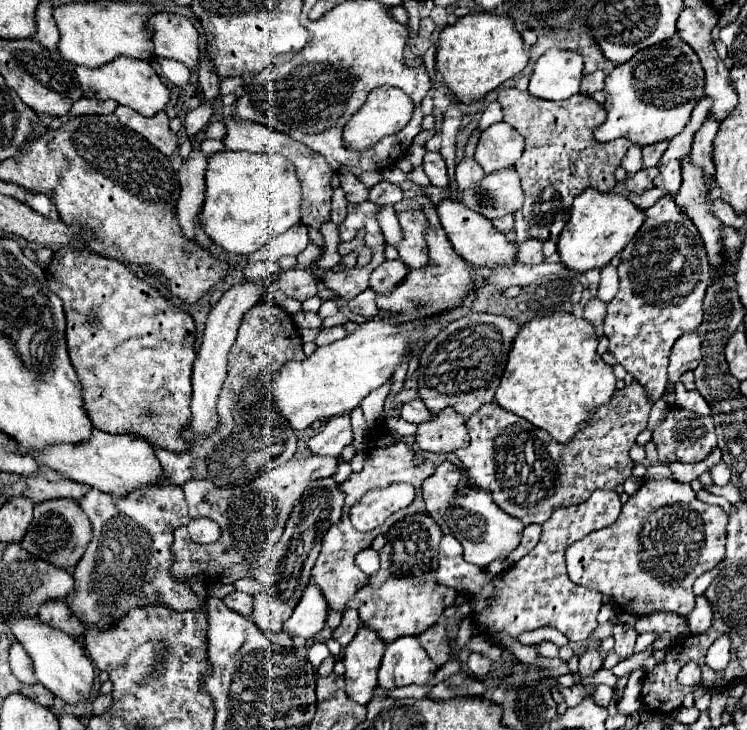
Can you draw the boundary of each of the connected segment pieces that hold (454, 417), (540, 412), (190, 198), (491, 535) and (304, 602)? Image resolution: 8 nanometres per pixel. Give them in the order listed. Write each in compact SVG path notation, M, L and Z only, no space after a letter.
M444 408L432 420L418 424L416 446L430 452L452 452L468 446L470 436L466 430L466 420L452 408Z
M556 312L526 322L512 342L504 376L496 388L496 404L544 428L556 442L568 442L616 390L616 376L598 356L596 346L594 326L570 312Z
M192 152L182 168L180 168L180 198L176 206L176 216L180 222L180 228L184 236L200 246L204 250L210 250L212 240L206 236L198 212L204 202L204 170L206 170L206 156L202 152Z
M466 486L466 492L458 490L456 496L452 496L452 504L448 506L446 512L446 526L462 544L464 560L482 568L486 568L498 556L508 556L508 552L520 544L520 536L524 528L520 520L508 516L494 504L490 492L472 486Z
M308 584L294 614L284 622L284 632L288 632L290 636L312 638L324 628L326 612L328 612L328 604L324 594L320 592L318 586Z

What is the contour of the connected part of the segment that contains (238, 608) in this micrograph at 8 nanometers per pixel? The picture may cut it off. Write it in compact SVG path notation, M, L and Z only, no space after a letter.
M232 592L232 594L228 594L222 602L224 602L230 610L234 610L234 612L246 616L246 618L252 618L252 602L254 602L252 596L248 596L248 594L244 594L244 592Z

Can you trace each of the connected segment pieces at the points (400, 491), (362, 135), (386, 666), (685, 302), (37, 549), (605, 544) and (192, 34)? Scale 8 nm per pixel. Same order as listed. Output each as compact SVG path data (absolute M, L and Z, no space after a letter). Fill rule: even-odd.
M394 484L382 490L368 492L360 502L350 510L356 530L374 530L380 526L392 512L408 506L414 500L414 488L408 484Z
M380 86L380 88L370 92L368 100L360 106L360 110L372 110L372 112L358 112L356 116L352 116L350 124L344 126L342 133L344 146L359 152L368 148L368 146L374 146L382 136L394 134L400 128L404 128L408 124L408 120L412 118L412 100L396 88Z
M400 636L392 644L386 644L380 668L378 684L382 688L426 684L428 676L438 666L428 658L426 650L418 644L416 636Z
M668 196L660 198L654 206L646 210L646 220L642 228L636 232L636 236L630 240L630 244L624 248L620 256L618 276L620 276L620 288L618 288L618 294L610 300L608 312L604 318L604 334L610 340L608 350L626 368L626 372L630 372L634 380L638 380L644 386L648 398L656 402L664 394L666 384L668 384L666 366L668 366L670 348L678 336L682 336L684 332L694 332L698 324L702 322L702 300L704 300L706 286L710 284L710 278L712 278L708 256L702 246L698 228L674 204L672 198ZM668 264L678 268L678 272L674 274L662 272L668 268Z
M60 498L60 500L44 500L44 504L34 506L32 524L20 542L20 546L32 556L46 560L60 568L74 568L82 558L86 544L92 538L92 524L78 502Z
M648 480L622 506L618 520L602 530L590 532L566 550L568 576L574 584L598 590L616 608L632 616L646 616L654 612L674 612L688 616L694 608L694 580L706 570L714 568L724 558L728 514L720 506L700 502L690 488L676 480Z
M160 12L152 16L150 26L154 30L156 56L178 60L190 70L198 66L198 30L188 18L180 14Z

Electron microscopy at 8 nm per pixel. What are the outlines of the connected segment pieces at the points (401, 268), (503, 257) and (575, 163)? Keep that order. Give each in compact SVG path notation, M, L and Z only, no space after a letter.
M384 260L372 274L370 274L370 288L376 294L390 292L404 276L408 274L408 266L402 264L402 260Z
M444 198L436 204L438 210L438 218L442 222L442 228L446 230L454 250L466 260L472 262L476 266L490 266L494 268L496 264L512 264L516 258L516 246L512 242L508 242L504 238L504 234L500 234L488 218L472 212L462 200L452 200L452 198Z
M504 88L498 94L498 102L504 112L504 122L516 128L526 140L526 148L514 164L514 170L520 176L526 198L522 214L528 222L528 234L540 242L558 238L568 222L572 200L584 188L612 192L616 184L614 170L620 166L632 142L628 138L610 142L594 140L592 132L604 122L606 112L586 94L574 94L564 102L548 102L532 96L528 90Z

